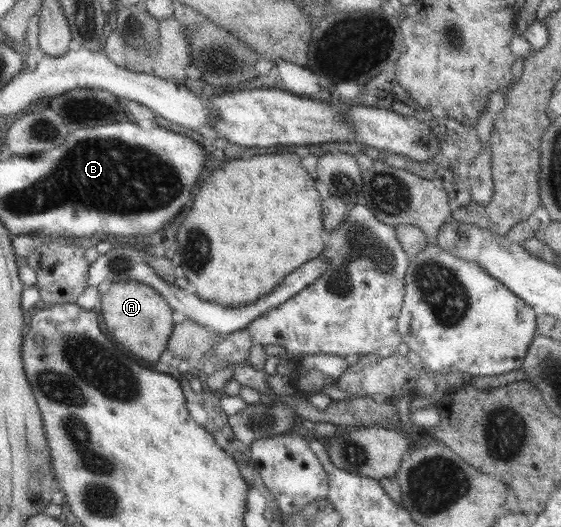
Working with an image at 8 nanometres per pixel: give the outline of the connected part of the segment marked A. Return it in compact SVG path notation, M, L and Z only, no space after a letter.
M116 281L101 289L100 298L101 303L97 309L114 341L144 361L159 361L160 354L167 349L168 337L176 321L171 317L170 306L162 296L149 285L136 281Z

